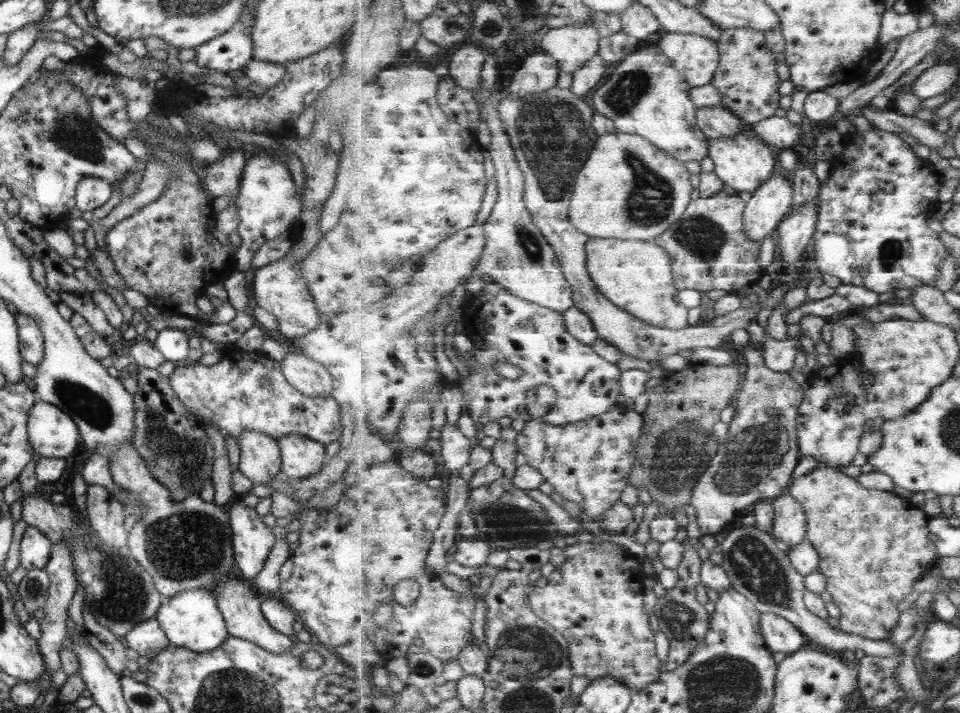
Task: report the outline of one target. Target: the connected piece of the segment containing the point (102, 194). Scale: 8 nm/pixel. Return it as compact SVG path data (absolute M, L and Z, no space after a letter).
M85 175L75 188L74 207L85 216L105 204L111 196L111 185L93 175Z

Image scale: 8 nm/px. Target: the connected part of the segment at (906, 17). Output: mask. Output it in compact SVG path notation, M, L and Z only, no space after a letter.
M892 8L885 9L878 38L880 49L890 44L892 40L902 39L904 36L919 30L919 18L915 12L915 10L910 9L905 14L897 14Z

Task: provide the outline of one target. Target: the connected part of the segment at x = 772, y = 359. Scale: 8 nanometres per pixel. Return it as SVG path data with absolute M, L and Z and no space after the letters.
M767 333L765 336L763 358L766 365L775 372L787 372L791 370L795 364L795 356L801 350L801 342L799 342L799 334L795 338L787 338L783 341L777 341Z

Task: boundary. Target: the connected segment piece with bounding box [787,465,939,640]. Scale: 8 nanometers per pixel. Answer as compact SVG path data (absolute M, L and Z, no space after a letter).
M818 465L810 473L801 475L795 479L787 489L787 492L791 493L802 504L803 510L806 512L809 524L807 542L813 545L813 547L817 549L817 553L821 556L819 571L827 577L826 591L831 595L833 603L840 609L842 614L838 619L839 627L845 632L864 636L865 638L871 638L873 640L887 639L894 631L902 615L899 613L899 602L903 602L903 600L915 590L914 584L927 575L931 575L931 570L939 564L939 557L936 556L937 548L935 548L935 542L929 540L929 519L931 517L916 508L910 503L908 498L901 497L891 491L883 489L865 488L862 484L859 484L855 476L849 476L846 472L843 472L842 466L831 467Z

